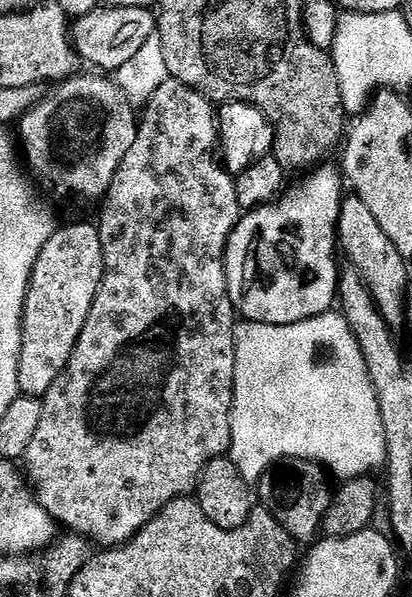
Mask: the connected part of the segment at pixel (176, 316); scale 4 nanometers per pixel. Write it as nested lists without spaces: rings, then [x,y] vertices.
[[[167,79],[157,86],[138,117],[137,142],[121,162],[117,174],[111,179],[103,204],[103,213],[97,219],[97,227],[103,238],[107,271],[103,285],[95,299],[93,310],[81,332],[81,338],[71,355],[69,366],[59,380],[49,386],[43,395],[41,426],[29,442],[25,457],[26,475],[37,486],[37,500],[51,516],[68,524],[78,535],[90,538],[99,546],[128,544],[147,524],[169,507],[174,500],[190,497],[198,489],[209,465],[226,457],[231,451],[231,415],[235,409],[235,325],[237,313],[227,293],[227,240],[239,224],[241,209],[237,202],[235,176],[225,170],[217,155],[219,121],[217,108],[198,88],[190,88],[180,80]]]

